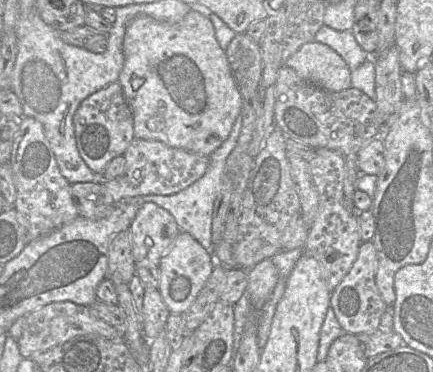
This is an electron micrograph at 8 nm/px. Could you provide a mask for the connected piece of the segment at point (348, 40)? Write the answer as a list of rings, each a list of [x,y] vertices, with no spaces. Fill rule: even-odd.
[[[323,25],[316,33],[314,41],[326,44],[336,51],[350,70],[356,69],[363,62],[372,58],[358,44],[352,31],[338,31]]]

